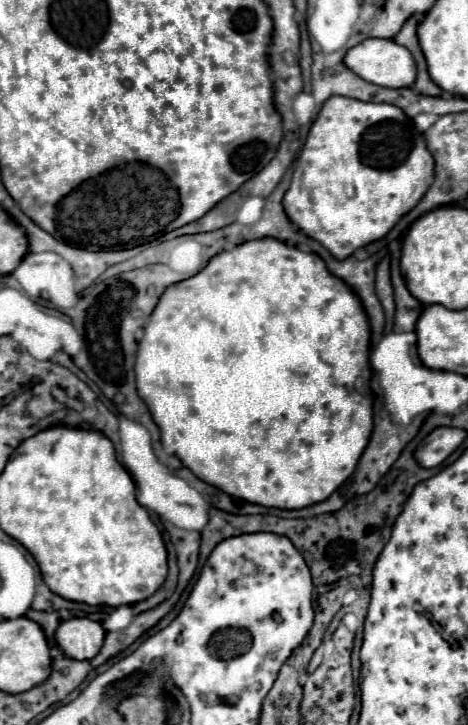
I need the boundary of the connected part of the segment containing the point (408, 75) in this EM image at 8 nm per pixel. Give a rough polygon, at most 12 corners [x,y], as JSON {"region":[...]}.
{"region":[[365,39],[345,55],[361,79],[411,87],[417,65],[393,39]]}

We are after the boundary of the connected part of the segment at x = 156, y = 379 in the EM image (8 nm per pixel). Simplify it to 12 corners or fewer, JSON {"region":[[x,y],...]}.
{"region":[[315,253],[161,295],[137,391],[231,497],[325,501],[373,429],[369,319]]}

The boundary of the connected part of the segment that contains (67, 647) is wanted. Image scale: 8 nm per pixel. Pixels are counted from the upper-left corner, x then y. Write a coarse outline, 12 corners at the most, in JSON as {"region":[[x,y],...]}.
{"region":[[91,619],[63,621],[57,643],[71,659],[93,659],[105,629]]}

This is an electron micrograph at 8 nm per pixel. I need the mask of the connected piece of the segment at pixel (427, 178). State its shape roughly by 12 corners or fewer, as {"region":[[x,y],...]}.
{"region":[[333,95],[283,209],[335,259],[435,177],[403,109]]}

